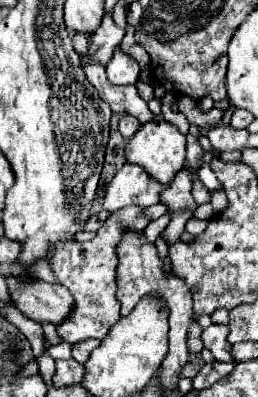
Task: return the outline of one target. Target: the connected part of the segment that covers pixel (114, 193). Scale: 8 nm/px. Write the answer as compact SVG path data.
M125 164L109 184L105 192L103 208L107 212L121 210L123 206L153 206L159 202L159 194L165 190L167 184L161 184L155 178L151 178L141 166L137 164Z

